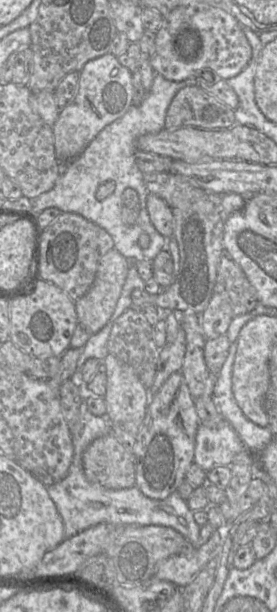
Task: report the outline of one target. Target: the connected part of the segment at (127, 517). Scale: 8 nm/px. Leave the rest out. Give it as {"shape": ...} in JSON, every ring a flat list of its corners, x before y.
{"shape":[[85,399,80,405,80,419,82,432,79,436,72,436,74,455,68,474,62,481,47,487,48,494,63,520,65,539,101,523,114,527,155,525,173,528,197,549,200,526,195,522,193,512,187,502,183,503,178,491,173,492,166,499,156,500,145,496,136,485,131,488,113,490,86,479,82,463,83,452,91,442,109,432,110,423,106,417,93,415]]}

